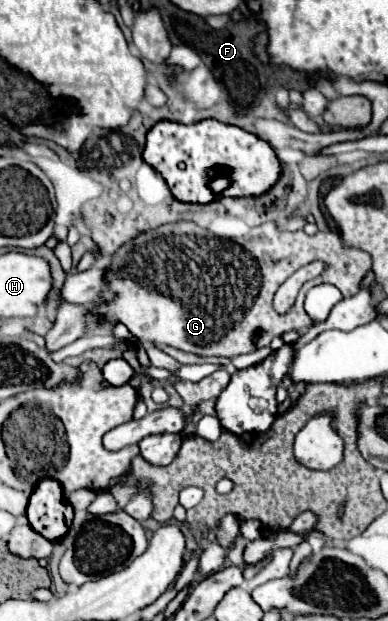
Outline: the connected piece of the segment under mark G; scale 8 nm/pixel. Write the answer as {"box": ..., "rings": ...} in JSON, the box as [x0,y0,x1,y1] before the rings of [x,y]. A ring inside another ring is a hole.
{"box":[90,221,372,357],"rings":[[[192,221],[166,223],[156,229],[144,231],[142,235],[124,243],[114,255],[110,255],[104,273],[108,295],[100,295],[90,305],[90,313],[100,317],[100,325],[108,323],[110,329],[114,329],[118,323],[126,325],[128,331],[140,341],[140,345],[164,343],[178,351],[194,353],[200,357],[234,357],[240,353],[250,353],[254,349],[260,349],[268,343],[268,339],[274,339],[286,331],[306,333],[314,325],[314,321],[308,319],[308,313],[304,311],[304,297],[308,289],[320,283],[330,283],[338,287],[344,297],[352,297],[360,291],[360,281],[370,271],[372,265],[368,253],[356,249],[344,249],[338,233],[334,231],[324,231],[310,237],[304,231],[294,231],[294,233],[278,231],[276,223],[264,223],[258,229],[254,229],[254,233],[260,233],[262,237],[250,241],[244,237],[240,237],[238,241],[218,239],[210,235],[208,229],[200,229]],[[312,261],[324,261],[328,263],[328,269],[320,277],[304,283],[288,315],[278,315],[272,309],[272,297],[278,285],[282,285],[296,269]],[[252,277],[260,277],[260,285],[252,285],[254,281]]]}

